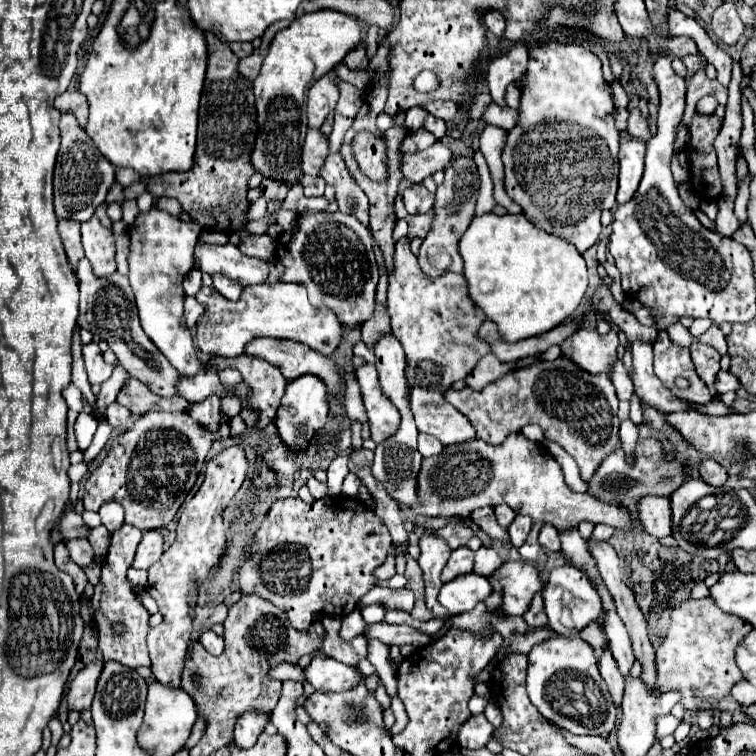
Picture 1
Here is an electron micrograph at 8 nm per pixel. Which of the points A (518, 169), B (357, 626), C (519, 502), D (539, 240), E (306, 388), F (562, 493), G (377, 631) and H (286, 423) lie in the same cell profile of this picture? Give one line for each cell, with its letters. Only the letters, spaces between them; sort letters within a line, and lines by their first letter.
A
B
C F
D
E H
G

